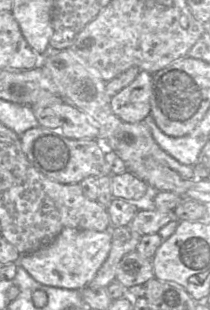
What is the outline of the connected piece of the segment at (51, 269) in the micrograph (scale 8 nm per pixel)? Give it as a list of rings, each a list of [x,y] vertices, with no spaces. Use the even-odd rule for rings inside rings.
[[[64,228],[49,244],[31,253],[21,255],[18,265],[43,285],[82,290],[105,262],[110,249],[111,231]]]

